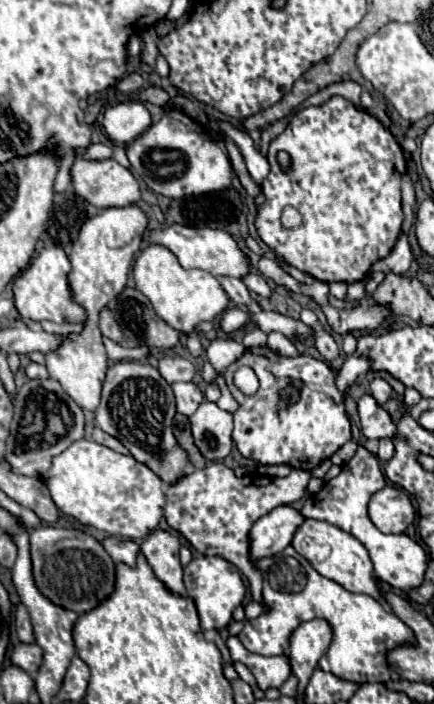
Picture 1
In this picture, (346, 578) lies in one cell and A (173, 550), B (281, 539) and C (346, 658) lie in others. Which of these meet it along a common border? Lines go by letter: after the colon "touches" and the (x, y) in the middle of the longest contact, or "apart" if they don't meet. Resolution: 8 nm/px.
A: apart
B: touches (295, 530)
C: touches (347, 589)

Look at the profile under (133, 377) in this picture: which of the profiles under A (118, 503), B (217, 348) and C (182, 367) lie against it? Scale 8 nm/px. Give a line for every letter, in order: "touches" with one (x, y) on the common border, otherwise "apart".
A: touches (149, 468)
B: apart
C: touches (161, 375)

